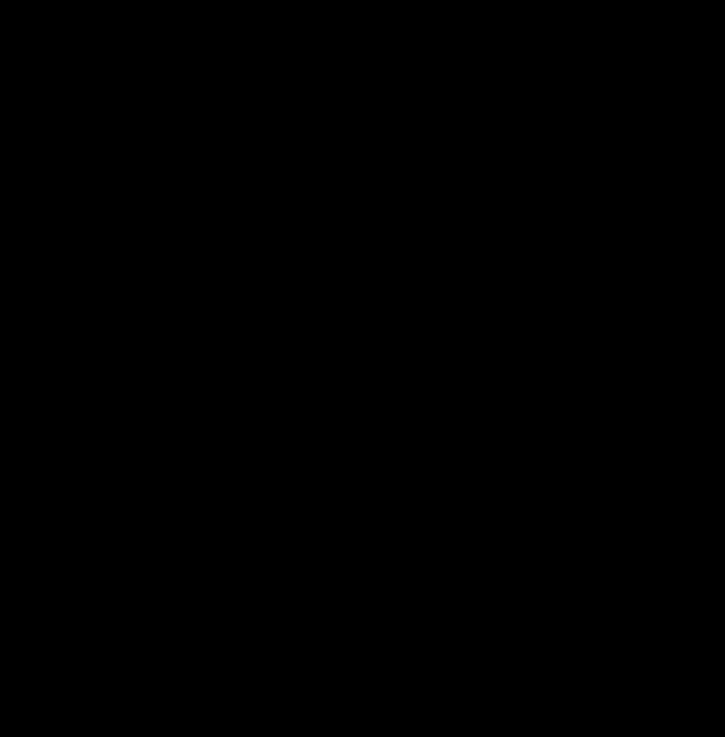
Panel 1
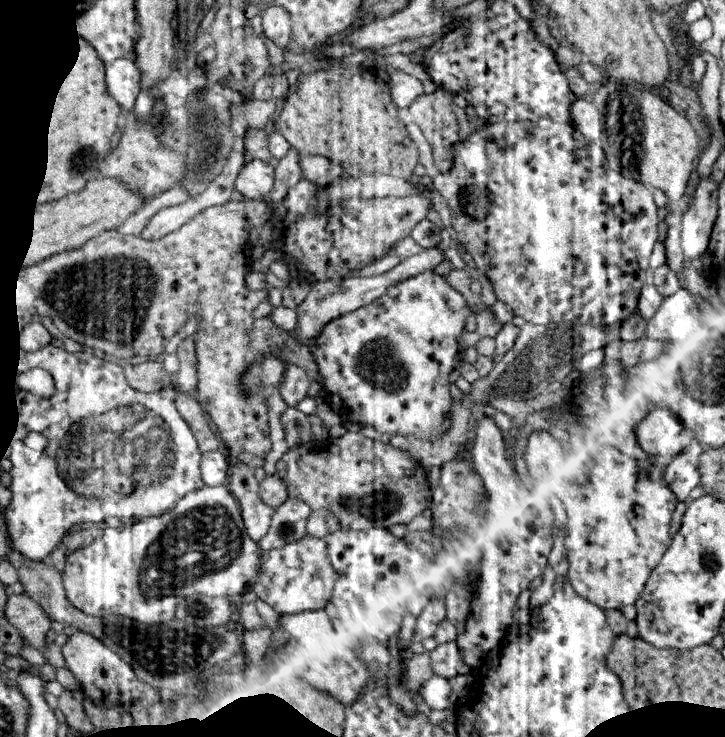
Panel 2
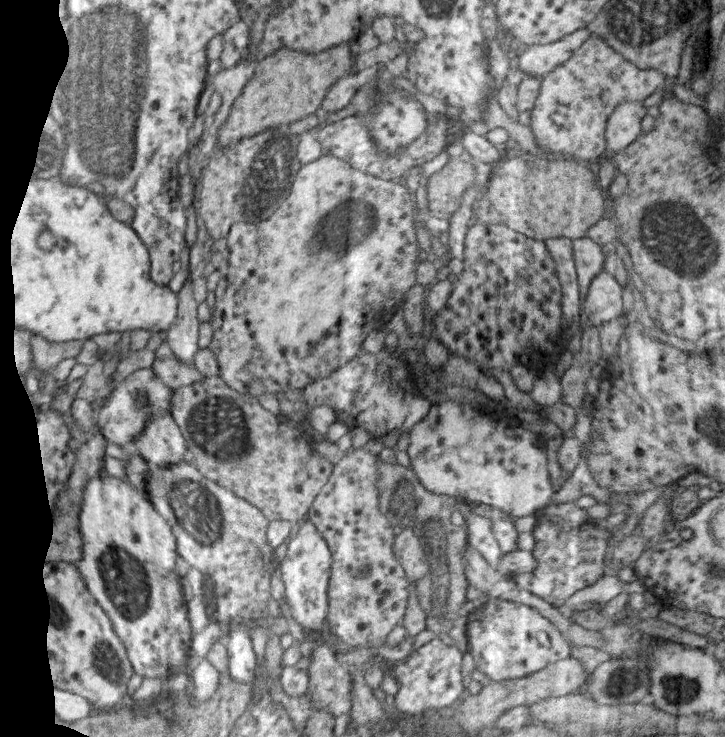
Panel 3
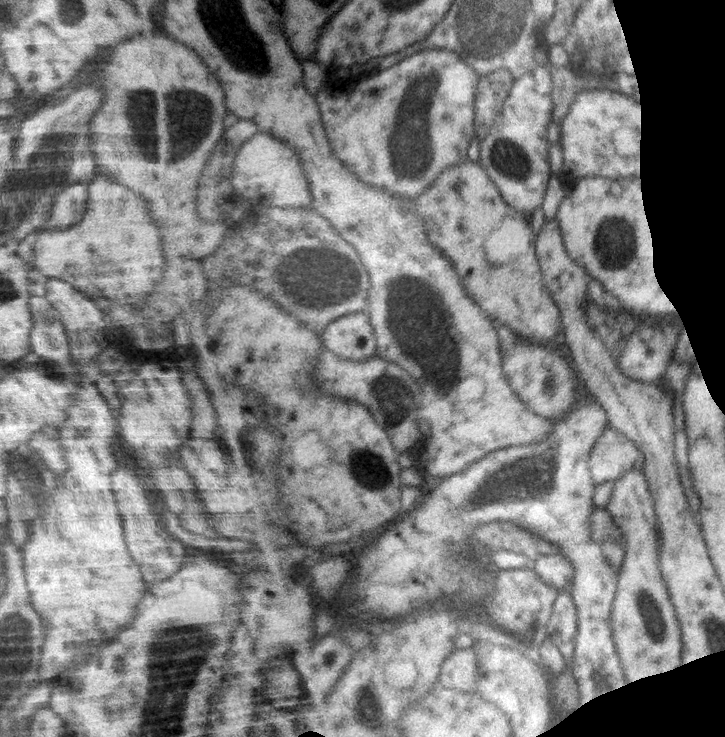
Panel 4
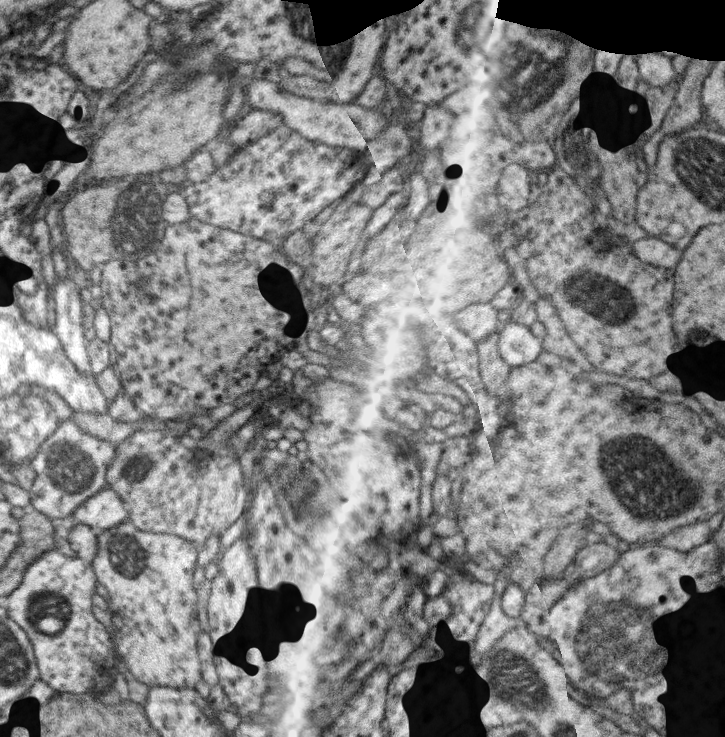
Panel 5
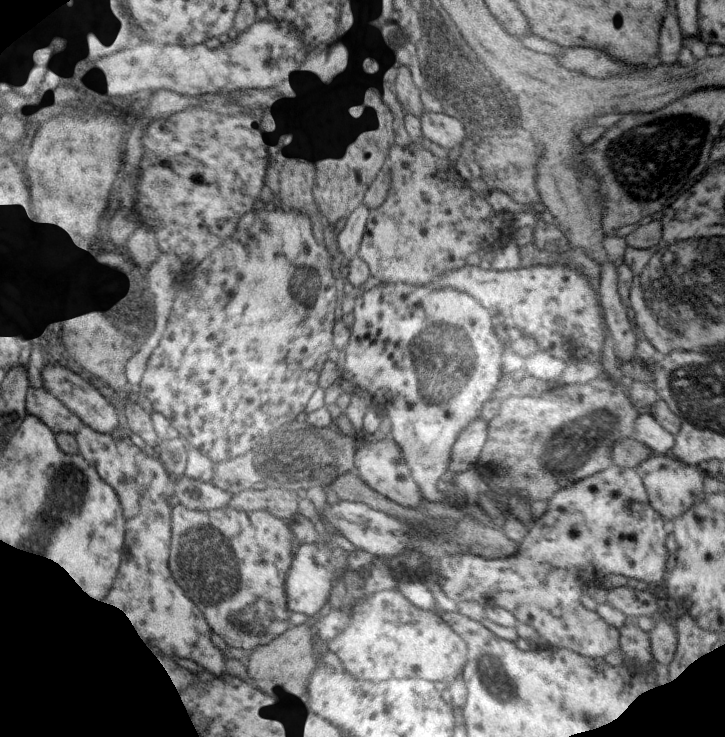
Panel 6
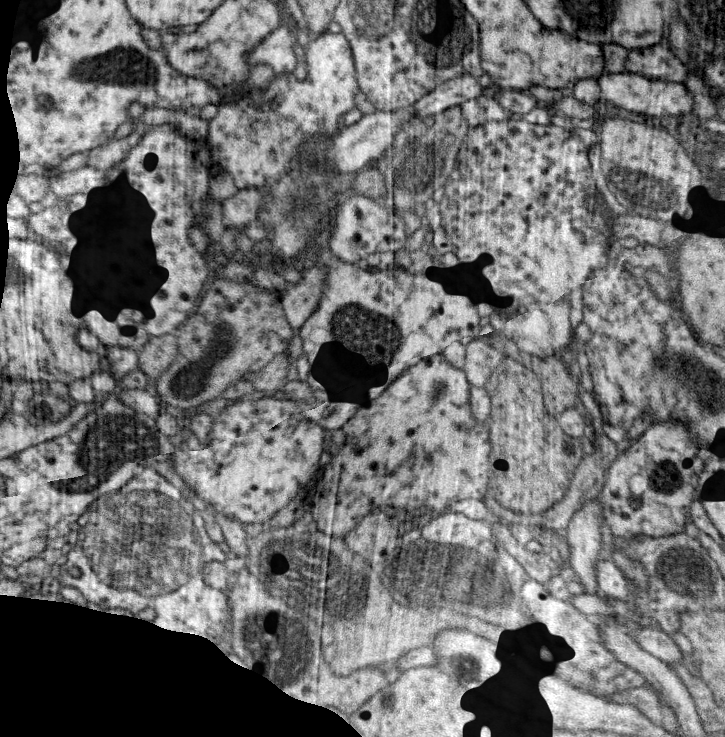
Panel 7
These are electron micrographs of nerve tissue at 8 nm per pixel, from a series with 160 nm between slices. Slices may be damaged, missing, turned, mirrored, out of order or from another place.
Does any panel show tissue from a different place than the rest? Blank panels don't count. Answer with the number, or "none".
4

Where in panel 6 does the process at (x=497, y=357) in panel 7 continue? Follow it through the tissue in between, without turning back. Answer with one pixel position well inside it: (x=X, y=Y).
(x=349, y=240)

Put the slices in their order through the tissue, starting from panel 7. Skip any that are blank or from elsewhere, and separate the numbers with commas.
7, 6, 2, 5, 3

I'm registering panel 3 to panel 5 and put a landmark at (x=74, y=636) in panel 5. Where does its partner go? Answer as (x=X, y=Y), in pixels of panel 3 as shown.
(x=154, y=618)

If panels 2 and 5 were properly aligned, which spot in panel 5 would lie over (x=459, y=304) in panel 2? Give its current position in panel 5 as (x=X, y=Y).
(x=294, y=386)

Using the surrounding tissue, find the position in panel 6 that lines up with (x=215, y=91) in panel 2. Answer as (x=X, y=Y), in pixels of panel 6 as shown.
(x=424, y=41)

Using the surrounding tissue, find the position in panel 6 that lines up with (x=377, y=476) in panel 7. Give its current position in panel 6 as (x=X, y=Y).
(x=467, y=215)

